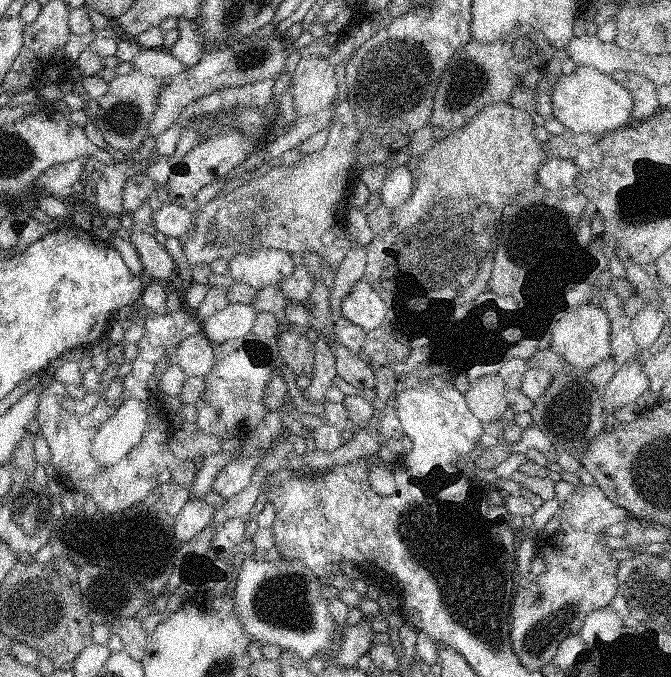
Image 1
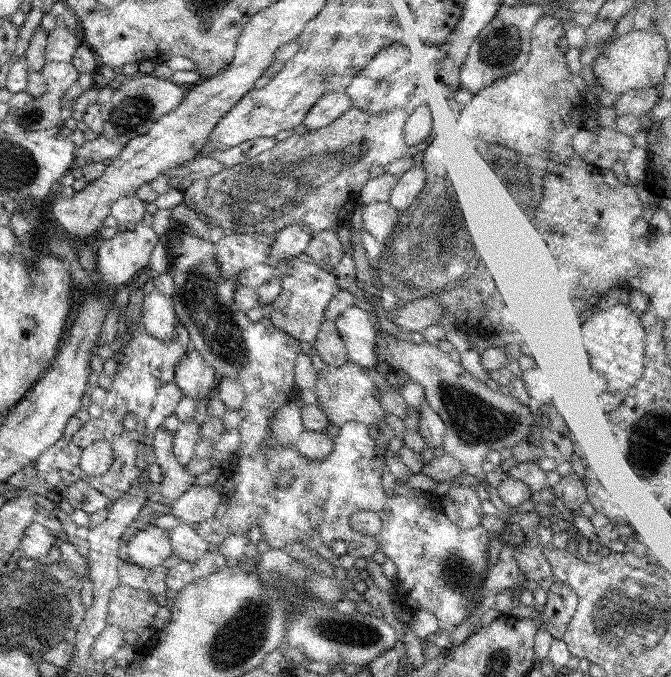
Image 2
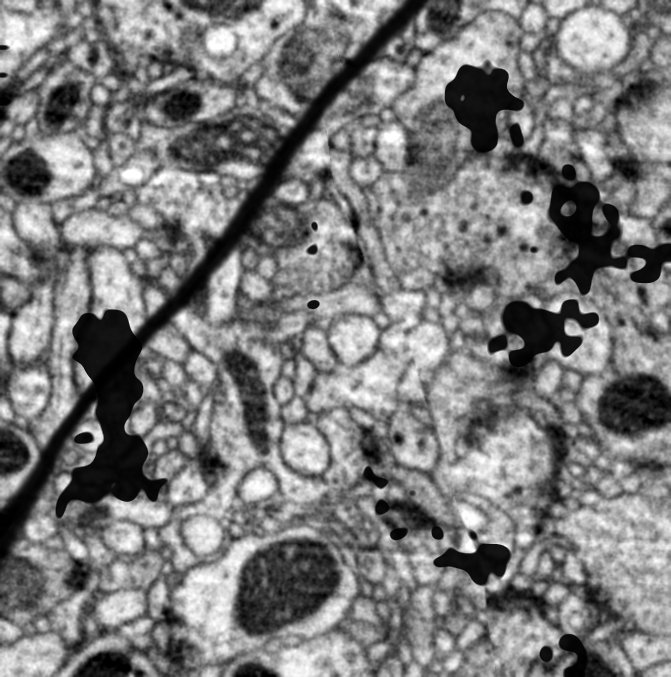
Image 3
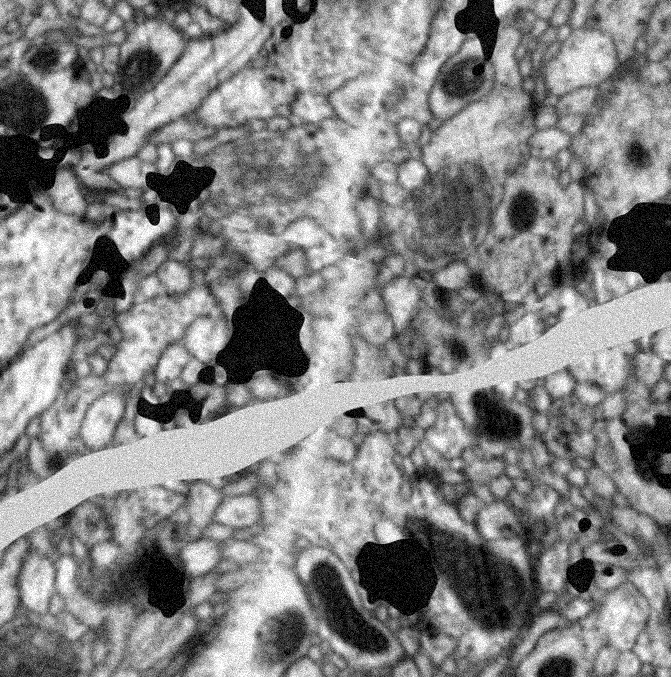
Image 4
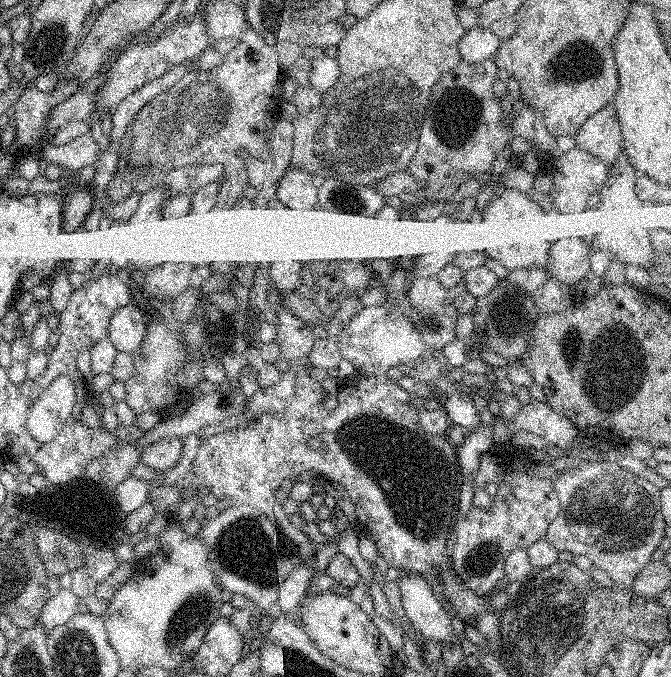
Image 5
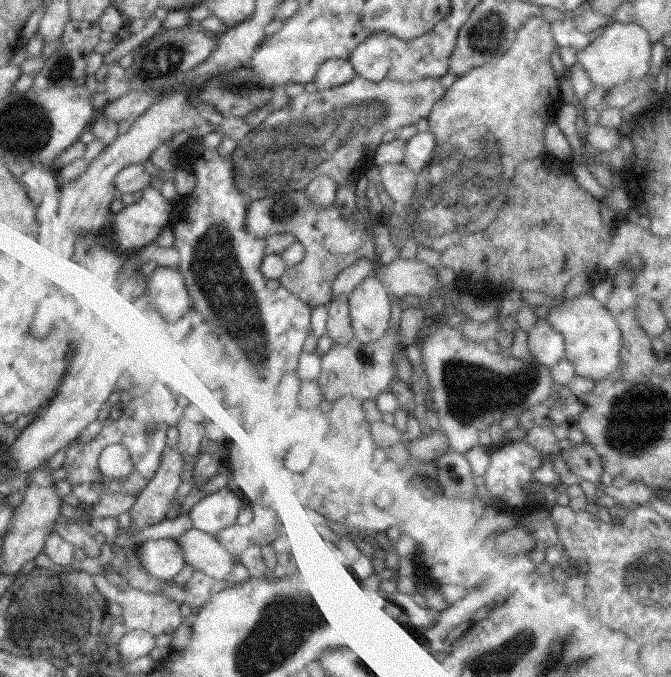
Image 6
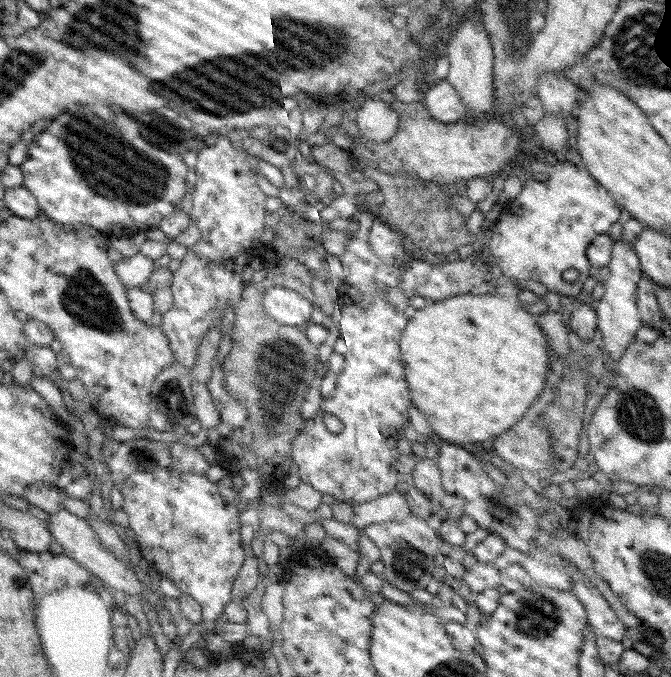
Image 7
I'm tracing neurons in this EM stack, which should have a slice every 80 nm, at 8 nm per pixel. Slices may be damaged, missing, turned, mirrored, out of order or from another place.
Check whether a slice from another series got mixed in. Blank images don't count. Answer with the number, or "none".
7

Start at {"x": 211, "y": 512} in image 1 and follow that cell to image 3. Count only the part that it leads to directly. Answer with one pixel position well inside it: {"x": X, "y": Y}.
{"x": 123, "y": 537}

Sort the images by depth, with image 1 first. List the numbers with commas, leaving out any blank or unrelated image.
1, 5, 4, 2, 6, 3

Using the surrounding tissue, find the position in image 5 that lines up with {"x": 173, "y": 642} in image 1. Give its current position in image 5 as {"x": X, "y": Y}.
{"x": 132, "y": 600}

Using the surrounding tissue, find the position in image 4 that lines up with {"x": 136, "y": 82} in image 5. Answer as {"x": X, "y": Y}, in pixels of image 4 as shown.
{"x": 208, "y": 128}

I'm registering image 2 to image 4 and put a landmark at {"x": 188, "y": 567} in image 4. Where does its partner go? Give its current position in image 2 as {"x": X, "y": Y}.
{"x": 151, "y": 554}

